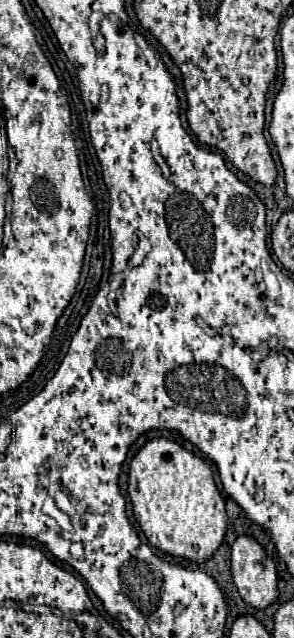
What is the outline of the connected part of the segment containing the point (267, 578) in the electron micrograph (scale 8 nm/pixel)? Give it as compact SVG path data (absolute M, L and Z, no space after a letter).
M239 537L231 551L233 583L245 603L265 609L277 601L277 569L265 549L251 537Z

